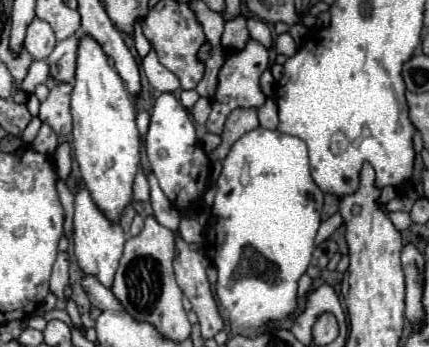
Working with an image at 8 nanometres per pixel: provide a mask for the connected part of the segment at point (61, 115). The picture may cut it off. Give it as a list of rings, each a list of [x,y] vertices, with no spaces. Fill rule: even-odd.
[[[60,83],[50,89],[50,95],[44,103],[40,103],[40,121],[50,125],[56,135],[68,135],[72,131],[70,117],[70,93],[72,85]]]

